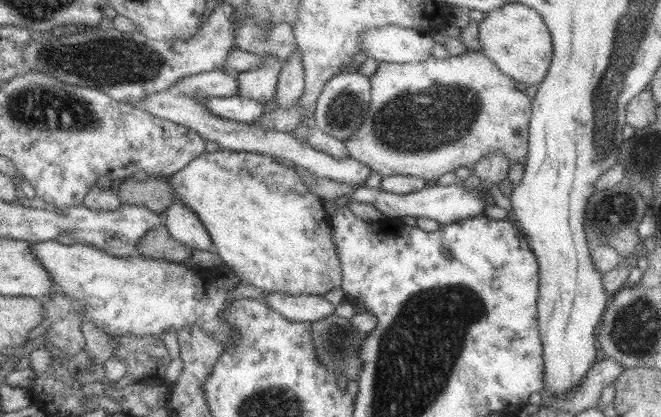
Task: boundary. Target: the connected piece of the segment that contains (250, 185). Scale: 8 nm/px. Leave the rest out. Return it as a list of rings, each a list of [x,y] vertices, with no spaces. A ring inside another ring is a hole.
[[[220,148],[217,152],[205,152],[198,159],[193,160],[189,166],[171,175],[169,181],[176,192],[175,201],[186,204],[199,216],[199,219],[203,221],[203,225],[207,226],[207,231],[211,234],[211,238],[217,247],[217,253],[223,260],[223,263],[235,272],[241,282],[250,283],[256,288],[262,288],[267,293],[279,291],[292,295],[314,294],[324,296],[333,288],[341,288],[343,267],[341,256],[338,253],[337,241],[334,240],[333,216],[330,216],[329,212],[325,210],[322,197],[310,191],[310,188],[306,185],[302,176],[295,170],[295,167],[287,168],[287,166],[281,166],[270,155]]]

